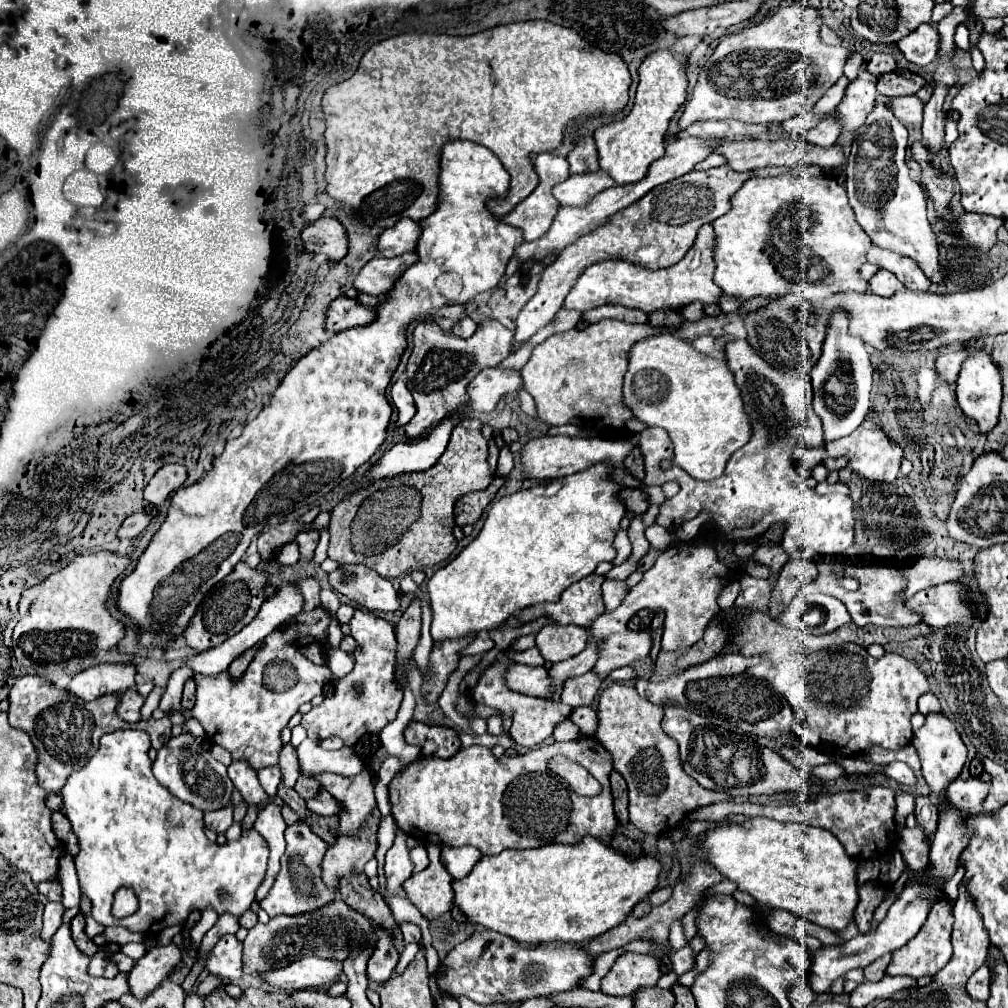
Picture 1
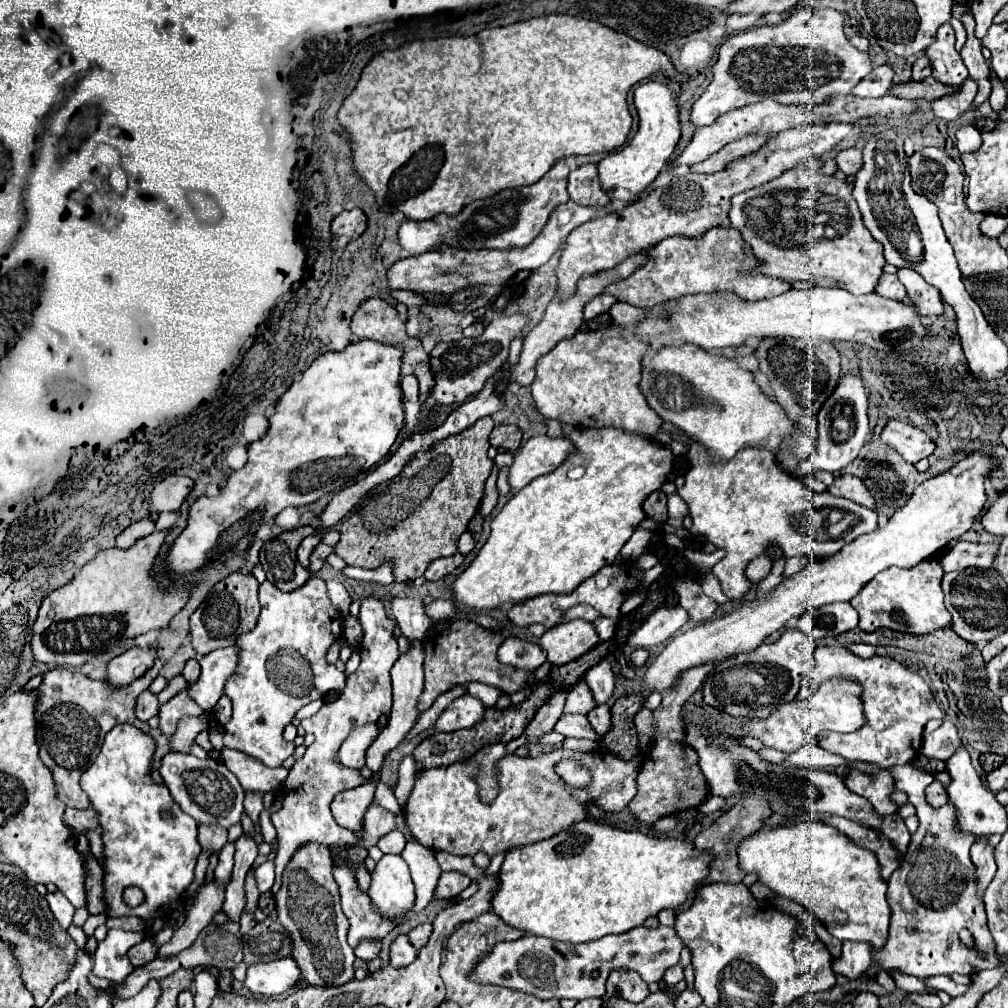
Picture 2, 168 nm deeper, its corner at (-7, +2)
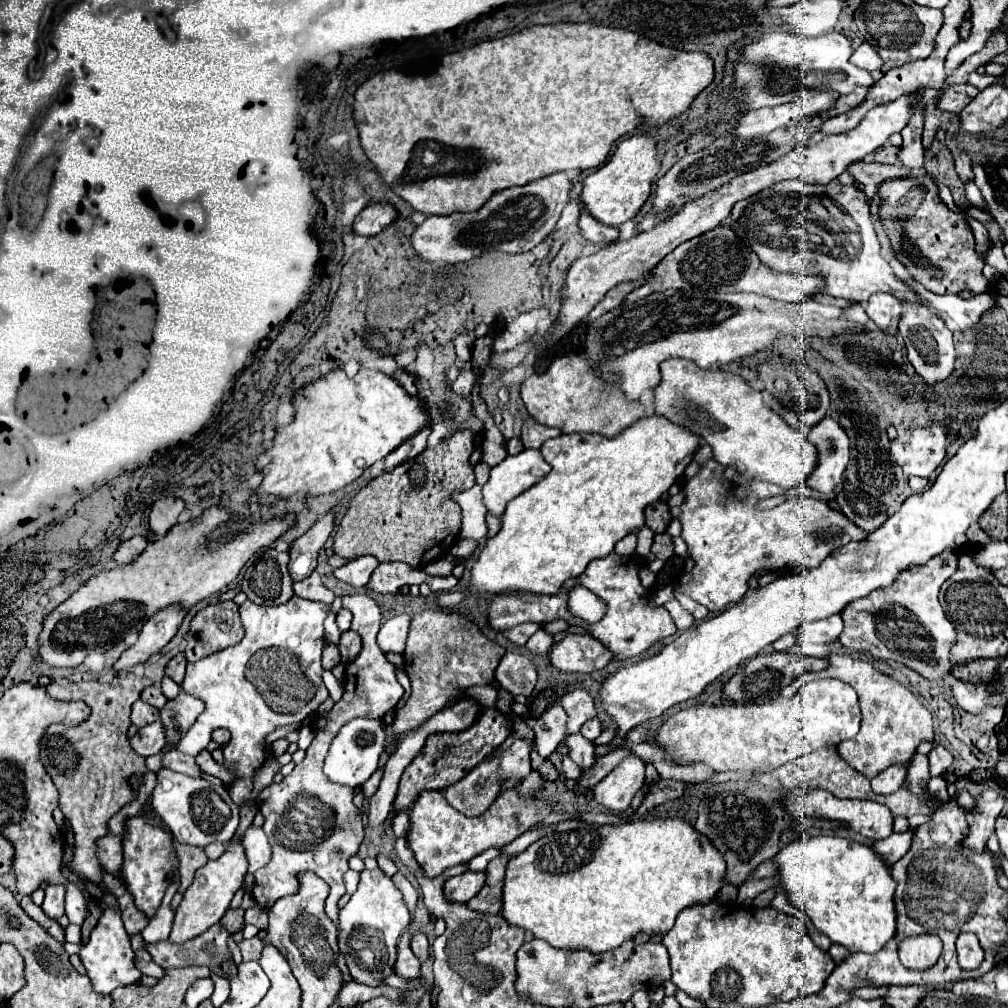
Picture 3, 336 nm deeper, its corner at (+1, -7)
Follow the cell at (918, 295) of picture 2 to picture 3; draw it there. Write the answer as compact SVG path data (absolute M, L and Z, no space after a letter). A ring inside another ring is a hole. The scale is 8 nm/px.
M903 304L903 318L899 322L899 332L905 338L905 346L907 346L907 356L911 366L915 368L915 372L923 378L923 382L927 386L933 386L941 380L947 380L949 374L955 368L955 346L953 346L953 338L949 328L943 324L943 320L939 316L935 316L935 310L931 306L923 306L923 304Z

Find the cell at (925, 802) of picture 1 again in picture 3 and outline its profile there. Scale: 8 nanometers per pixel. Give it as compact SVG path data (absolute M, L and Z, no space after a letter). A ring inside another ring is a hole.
M939 776L939 778L931 778L931 780L929 780L929 784L927 784L927 788L929 788L929 792L931 792L933 796L941 798L943 802L947 802L947 800L949 800L945 778L941 778L941 776Z

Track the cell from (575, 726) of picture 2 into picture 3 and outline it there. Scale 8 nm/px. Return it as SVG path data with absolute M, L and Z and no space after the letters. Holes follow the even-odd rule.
M573 734L567 738L565 742L569 746L569 754L571 754L571 760L581 766L581 770L587 770L587 768L593 768L595 766L595 746L591 740L583 738L581 734Z

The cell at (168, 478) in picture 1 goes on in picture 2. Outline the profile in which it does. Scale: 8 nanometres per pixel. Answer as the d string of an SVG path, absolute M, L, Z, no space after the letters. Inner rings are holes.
M169 475L155 485L151 493L151 505L155 511L177 511L185 497L193 489L193 479L181 475Z

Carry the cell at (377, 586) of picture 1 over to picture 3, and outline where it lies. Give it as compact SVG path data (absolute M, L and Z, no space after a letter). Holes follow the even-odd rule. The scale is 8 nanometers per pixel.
M399 614L387 620L377 634L377 644L383 652L399 652L403 654L407 632L409 632L409 614Z

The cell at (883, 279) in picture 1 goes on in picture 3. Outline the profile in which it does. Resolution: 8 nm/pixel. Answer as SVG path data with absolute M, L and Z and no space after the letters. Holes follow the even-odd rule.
M873 294L865 304L865 312L883 334L897 336L897 324L901 320L901 302L897 298L891 294Z

